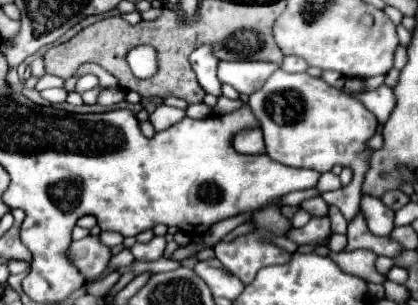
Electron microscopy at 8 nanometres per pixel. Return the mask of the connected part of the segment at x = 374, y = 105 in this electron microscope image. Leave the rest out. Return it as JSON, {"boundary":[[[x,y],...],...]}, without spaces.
{"boundary":[[[380,86],[380,88],[376,88],[376,90],[368,90],[368,92],[350,92],[350,90],[346,90],[346,88],[342,88],[342,90],[344,90],[346,94],[358,98],[358,100],[362,100],[362,104],[364,104],[370,112],[376,114],[376,118],[378,118],[380,124],[384,124],[384,122],[388,120],[390,112],[392,112],[394,106],[396,106],[394,92],[392,92],[388,86]]]}

